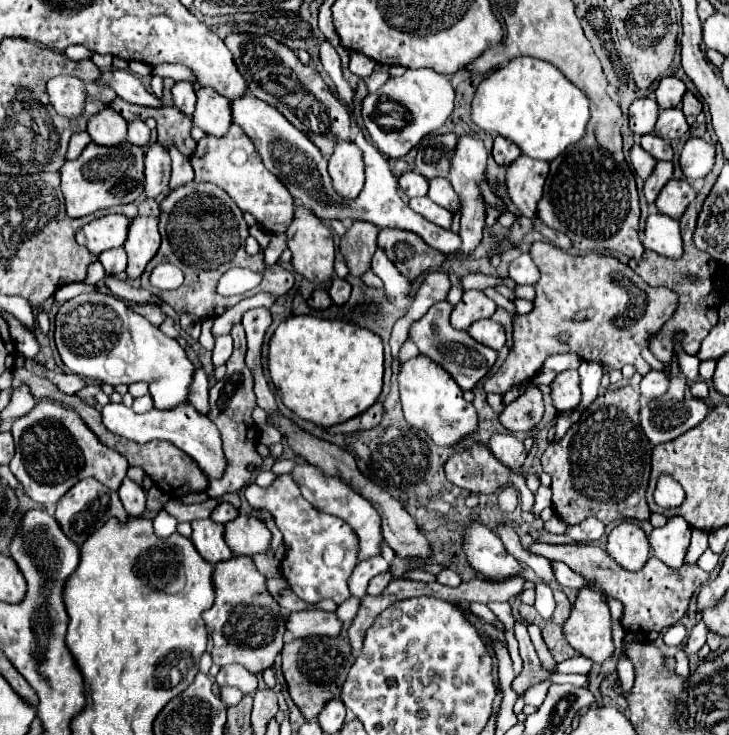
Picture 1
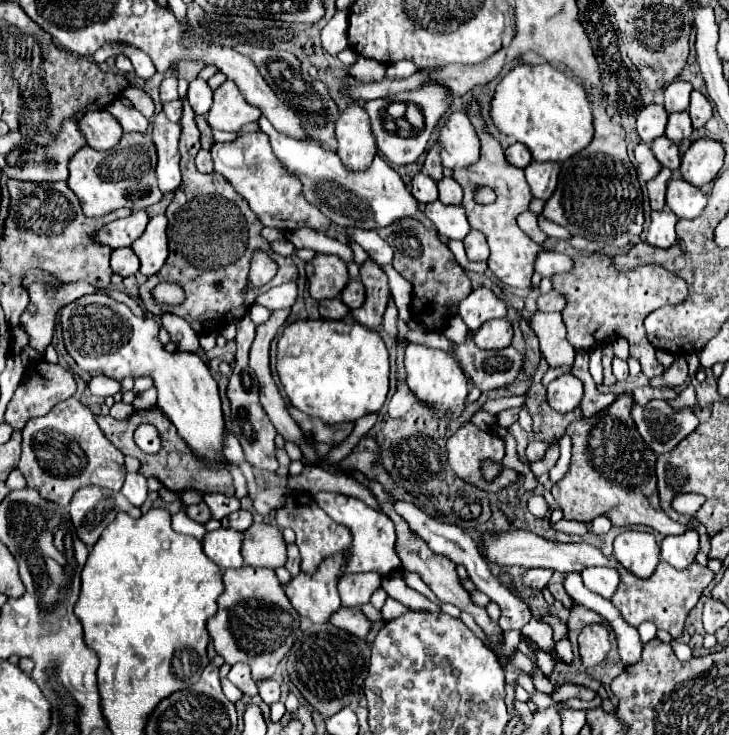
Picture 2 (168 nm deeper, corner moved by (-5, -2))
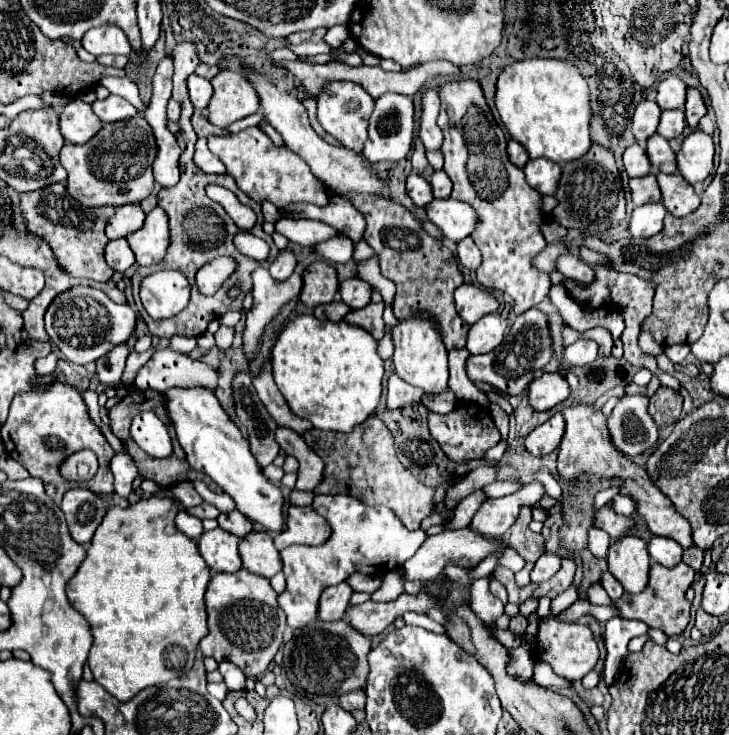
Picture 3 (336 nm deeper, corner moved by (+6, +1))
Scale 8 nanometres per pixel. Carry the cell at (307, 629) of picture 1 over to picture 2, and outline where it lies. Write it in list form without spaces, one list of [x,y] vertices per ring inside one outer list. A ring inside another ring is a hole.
[[[341,608],[339,612],[331,614],[329,622],[335,626],[335,628],[341,628],[341,630],[347,630],[349,634],[355,634],[359,638],[365,638],[365,634],[369,632],[371,628],[371,622],[363,616],[363,612],[359,608]]]

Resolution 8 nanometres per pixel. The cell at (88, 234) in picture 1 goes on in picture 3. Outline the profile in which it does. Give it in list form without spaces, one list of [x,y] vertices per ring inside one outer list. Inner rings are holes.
[[[132,203],[132,205],[118,207],[116,213],[108,219],[106,235],[108,235],[108,239],[126,237],[126,235],[138,231],[144,225],[144,219],[146,219],[146,213],[142,211],[140,205]]]

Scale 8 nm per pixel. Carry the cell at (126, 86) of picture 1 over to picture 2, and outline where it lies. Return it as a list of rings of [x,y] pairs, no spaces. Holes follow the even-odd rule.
[[[173,100],[173,102],[163,102],[163,104],[161,104],[161,110],[167,114],[167,118],[169,118],[171,122],[179,122],[181,112],[183,112],[183,106],[181,106],[179,100]]]

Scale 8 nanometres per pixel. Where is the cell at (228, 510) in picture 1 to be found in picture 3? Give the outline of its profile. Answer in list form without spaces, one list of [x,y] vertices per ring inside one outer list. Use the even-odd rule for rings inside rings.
[[[232,511],[232,513],[222,513],[218,517],[218,523],[224,531],[234,533],[238,537],[246,537],[252,531],[252,523],[240,513],[240,511]]]

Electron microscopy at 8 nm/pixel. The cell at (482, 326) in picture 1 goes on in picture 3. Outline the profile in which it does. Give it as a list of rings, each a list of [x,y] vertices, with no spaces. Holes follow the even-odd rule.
[[[500,313],[484,315],[478,323],[474,323],[470,327],[466,349],[472,355],[488,353],[488,351],[496,349],[502,343],[504,331],[506,331],[506,321],[500,317]]]

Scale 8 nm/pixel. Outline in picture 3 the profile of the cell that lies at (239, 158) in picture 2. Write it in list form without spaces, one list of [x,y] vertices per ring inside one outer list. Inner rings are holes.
[[[250,127],[230,137],[208,137],[208,147],[226,165],[228,175],[234,177],[236,185],[258,203],[264,199],[272,201],[276,207],[288,207],[290,203],[328,203],[328,191],[312,175],[308,163],[286,145],[276,147],[260,127]]]

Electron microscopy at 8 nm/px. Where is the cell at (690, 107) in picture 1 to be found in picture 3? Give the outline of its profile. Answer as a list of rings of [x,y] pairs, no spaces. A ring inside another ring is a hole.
[[[688,87],[688,99],[686,99],[686,121],[692,129],[698,127],[698,121],[706,115],[706,105],[698,89]]]

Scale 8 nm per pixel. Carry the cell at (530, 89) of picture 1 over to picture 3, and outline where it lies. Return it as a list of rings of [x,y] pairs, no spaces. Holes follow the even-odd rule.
[[[540,57],[518,61],[500,73],[496,87],[496,107],[502,123],[512,135],[512,141],[508,141],[508,157],[516,167],[522,169],[528,159],[536,157],[568,163],[588,153],[592,145],[590,89],[572,63]]]

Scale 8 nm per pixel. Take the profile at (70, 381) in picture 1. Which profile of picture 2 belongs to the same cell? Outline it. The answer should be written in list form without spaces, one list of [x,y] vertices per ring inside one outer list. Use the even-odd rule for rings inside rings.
[[[101,374],[101,376],[93,376],[93,378],[87,382],[87,388],[91,390],[93,396],[105,398],[105,396],[113,396],[115,392],[119,392],[121,384],[119,384],[117,380],[111,380],[111,378],[107,378],[107,376]]]

